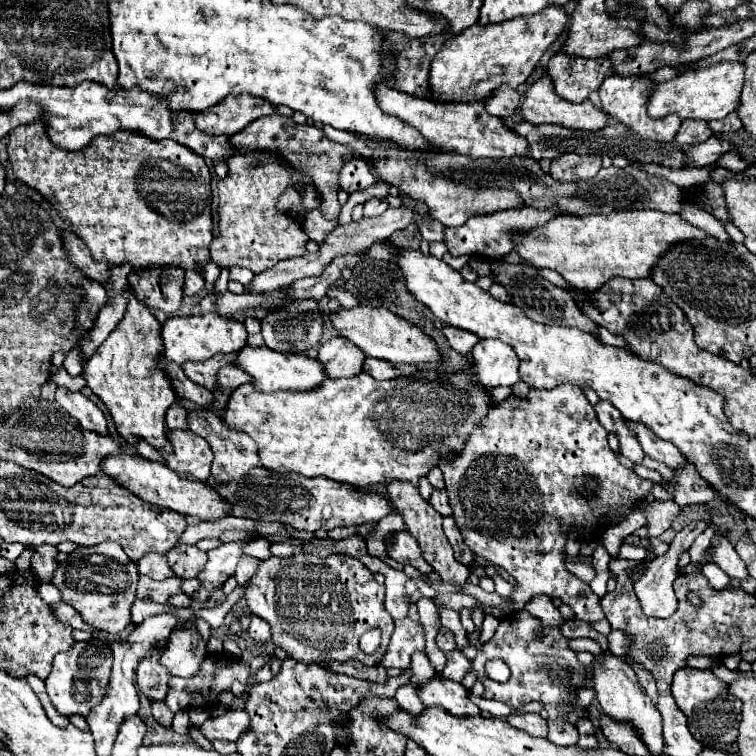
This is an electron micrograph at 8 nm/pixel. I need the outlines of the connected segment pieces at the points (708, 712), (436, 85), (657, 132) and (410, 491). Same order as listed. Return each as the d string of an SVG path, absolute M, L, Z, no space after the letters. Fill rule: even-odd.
M683 667L673 677L671 687L677 707L687 715L687 725L697 741L703 745L723 745L737 739L737 727L741 721L741 701L735 699L727 683L717 679L709 669Z
M551 5L533 17L515 17L515 19L509 19L503 23L485 25L485 27L473 25L471 29L465 29L463 33L449 37L443 43L443 49L435 55L435 61L431 61L431 95L433 97L451 97L453 101L461 101L461 99L479 101L479 99L485 99L487 95L491 95L501 85L517 87L517 85L525 83L525 79L535 69L537 61L543 57L547 47L563 33L567 23L569 23L569 17L567 17L565 9L559 5Z
M611 75L603 81L603 85L599 87L599 97L601 97L601 109L619 119L623 125L627 125L631 129L631 133L639 133L639 137L647 137L651 141L673 141L675 133L679 131L681 119L675 115L667 115L663 119L651 119L645 111L645 101L647 95L651 93L651 87L655 83L647 81L645 77L619 77L619 75Z
M391 481L391 485L385 485L387 489L387 495L389 495L389 501L393 501L395 509L399 509L403 521L405 521L405 529L419 541L419 547L423 551L423 557L425 561L441 575L441 579L445 583L451 583L451 585L461 585L467 581L469 577L469 567L465 567L463 563L459 563L455 557L453 557L453 549L441 529L441 519L439 513L435 513L435 509L431 509L429 501L425 501L421 495L419 495L419 489L415 485L407 485L407 481Z

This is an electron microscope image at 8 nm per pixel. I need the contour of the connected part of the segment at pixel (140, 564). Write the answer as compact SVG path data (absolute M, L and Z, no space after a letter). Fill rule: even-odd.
M147 553L147 557L139 559L135 565L137 565L139 575L145 575L145 577L151 577L151 579L157 579L157 581L173 575L173 571L167 565L167 557L157 555L157 553Z

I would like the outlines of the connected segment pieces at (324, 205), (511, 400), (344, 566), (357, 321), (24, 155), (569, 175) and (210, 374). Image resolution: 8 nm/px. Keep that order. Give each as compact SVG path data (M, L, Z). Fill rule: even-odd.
M277 113L271 117L263 117L261 121L255 121L255 123L247 125L247 129L235 133L231 137L231 145L239 145L239 149L243 149L243 155L251 153L255 149L275 149L275 153L283 153L283 157L287 157L287 161L291 161L291 165L299 165L299 169L303 169L303 173L307 173L307 177L311 177L313 185L321 193L319 211L323 213L323 217L329 221L337 221L339 211L341 211L341 205L337 203L337 189L339 189L337 171L341 169L341 165L345 161L349 161L355 155L351 147L329 141L323 135L323 131L317 129L315 125L297 125L291 117L283 117Z
M559 385L559 387L555 387L555 389L529 389L529 395L527 395L525 399L521 399L521 397L517 397L517 395L509 395L509 397L507 397L505 401L501 401L499 405L491 405L491 407L487 409L485 417L483 417L479 423L475 423L475 429L471 431L469 441L465 443L465 447L463 447L459 453L453 453L451 457L439 461L439 467L441 467L443 477L445 477L445 487L447 487L447 493L449 493L451 507L453 507L453 517L455 517L455 521L457 521L457 527L459 527L459 531L461 531L461 535L463 535L467 547L469 547L477 557L483 557L483 559L487 559L487 561L491 561L491 563L503 567L505 571L509 571L509 573L517 579L517 587L519 587L519 589L511 595L511 599L513 599L513 603L515 603L513 607L515 607L517 611L523 609L523 605L525 605L525 601L527 601L529 597L533 597L533 595L537 595L537 593L545 593L545 595L549 595L549 597L559 597L563 603L567 603L567 605L573 609L575 617L581 619L581 621L595 623L595 621L599 621L599 619L605 617L605 615L603 615L603 609L601 609L601 605L599 605L601 597L597 597L585 581L581 581L579 577L575 577L575 575L573 575L571 571L567 571L567 567L565 567L565 545L567 545L567 539L569 539L569 531L571 531L571 529L577 529L577 533L579 533L579 537L581 537L583 541L599 541L599 539L601 539L601 533L603 533L603 529L605 529L605 525L619 523L613 513L623 511L623 509L633 511L641 501L645 501L645 497L651 493L651 489L655 487L655 483L653 483L653 481L647 481L647 479L641 479L639 475L635 475L631 469L623 467L623 465L617 461L615 453L613 453L613 451L609 449L609 445L607 445L607 431L603 429L603 425L599 425L591 403L587 401L587 397L583 395L583 391L581 391L579 387L575 387L575 385Z
M313 555L271 557L261 563L259 571L251 579L245 599L251 613L259 615L271 625L271 635L273 635L271 641L275 643L275 647L281 647L295 661L301 661L307 665L315 663L315 665L327 667L331 661L349 661L349 659L357 659L363 665L377 665L383 659L391 633L393 633L393 619L383 607L385 585L379 585L373 579L373 573L361 561L347 555L331 555L327 559L313 557ZM371 627L379 627L383 631L383 641L377 653L367 657L359 649L359 637Z
M341 307L337 313L331 315L331 323L341 337L355 343L367 357L383 359L393 365L413 363L417 367L445 359L445 353L441 353L435 339L427 337L427 333L423 333L423 329L417 329L417 325L411 325L401 317L395 317L395 313L391 313L389 309L379 309L379 307L343 309Z
M33 121L9 133L7 151L15 179L41 193L71 223L73 233L89 247L93 261L129 263L133 267L181 265L203 275L203 265L211 261L209 243L213 239L211 175L203 157L195 157L185 145L147 141L147 137L135 137L135 133L115 133L115 137L95 137L87 149L63 151L49 141L45 125Z
M565 153L551 161L551 175L557 181L577 181L591 179L601 169L599 157L579 157L575 153Z
M229 353L227 357L211 357L203 363L185 363L183 371L197 385L203 385L203 387L215 391L217 389L217 373L221 367L225 367L231 361L231 357L235 357L235 353Z

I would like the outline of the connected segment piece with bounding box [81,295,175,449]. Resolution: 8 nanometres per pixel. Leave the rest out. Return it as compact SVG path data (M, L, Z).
M131 295L123 321L119 321L115 333L111 333L111 337L107 337L107 341L103 341L103 345L95 349L87 361L83 361L81 377L105 403L119 435L125 441L137 443L137 437L143 437L157 449L169 449L165 411L175 401L175 391L167 379L167 373L159 367L159 359L163 357L159 329L161 323L155 319L149 307L141 305L135 295Z

